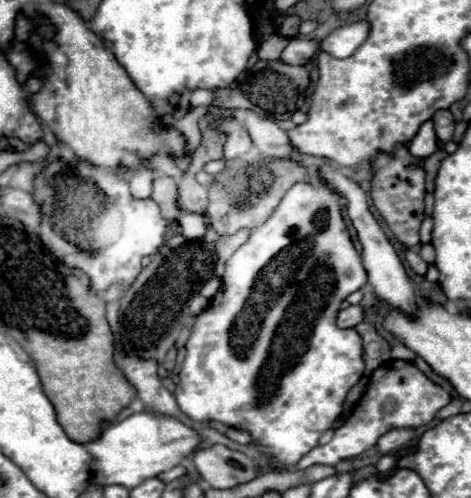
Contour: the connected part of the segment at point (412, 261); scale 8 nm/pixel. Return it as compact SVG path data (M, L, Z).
M407 251L405 253L405 259L407 259L407 263L409 263L409 267L417 273L417 275L425 275L427 273L427 269L429 269L429 263L425 263L417 253L413 253L413 251Z

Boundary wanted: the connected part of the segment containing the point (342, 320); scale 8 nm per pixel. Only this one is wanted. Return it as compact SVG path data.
M349 305L347 309L341 309L337 315L339 327L355 327L363 321L363 309L359 305Z

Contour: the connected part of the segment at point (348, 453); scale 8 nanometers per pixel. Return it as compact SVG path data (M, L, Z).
M387 361L379 369L373 371L367 383L365 395L357 401L347 421L335 429L335 435L329 443L317 445L309 451L297 465L297 471L303 471L311 465L335 465L343 459L353 459L363 451L377 445L377 439L391 429L401 427L421 427L427 425L435 413L451 401L451 395L433 383L423 371L419 371L411 361Z

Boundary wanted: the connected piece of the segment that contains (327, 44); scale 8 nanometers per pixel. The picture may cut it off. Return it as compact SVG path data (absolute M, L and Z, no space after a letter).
M365 21L343 25L343 27L335 29L321 43L321 51L329 53L333 57L349 57L367 39L367 35L369 35L369 23L365 23Z

